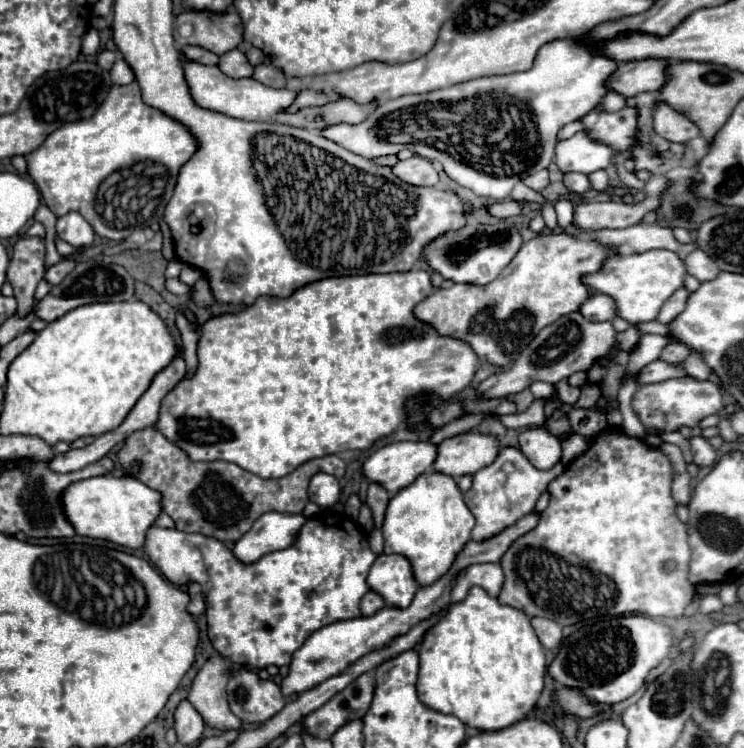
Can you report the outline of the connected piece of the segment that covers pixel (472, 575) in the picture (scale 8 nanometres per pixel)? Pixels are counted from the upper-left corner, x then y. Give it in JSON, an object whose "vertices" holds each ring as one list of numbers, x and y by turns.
{"vertices":[[481,563,481,565,471,565,463,573,459,573,455,579,453,593,451,593,451,603,461,601,473,585,483,587,491,597,497,597,501,591,501,585,503,585,501,565,499,563]]}

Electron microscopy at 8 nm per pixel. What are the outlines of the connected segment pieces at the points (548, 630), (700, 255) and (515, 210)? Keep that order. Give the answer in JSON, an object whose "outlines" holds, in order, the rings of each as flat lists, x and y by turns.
{"outlines":[[[531,617,531,625,545,649,555,649,561,643,561,625,559,623,545,619,545,617]],[[699,247,685,259,685,269,689,275,693,275,699,281,709,281,709,279,715,279,719,275,717,263]],[[499,201,499,203,491,203,487,205,487,213,497,217,497,219,509,219,521,213,521,203,519,201]]]}

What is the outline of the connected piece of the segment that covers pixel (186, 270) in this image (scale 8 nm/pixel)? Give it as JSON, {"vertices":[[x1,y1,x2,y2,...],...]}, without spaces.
{"vertices":[[183,265,183,269,181,269,179,275,179,281,191,287,191,285,197,283,197,277,199,277,199,271,197,271,195,267,191,267,191,265]]}

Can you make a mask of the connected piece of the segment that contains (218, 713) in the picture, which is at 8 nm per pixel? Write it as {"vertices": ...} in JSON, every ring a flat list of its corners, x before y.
{"vertices":[[219,653,211,655,195,675,187,697,191,705,201,713,205,723,223,731,239,729,241,725,241,721,229,711,227,705,225,693,227,679,229,679,229,665,225,657,221,657]]}

